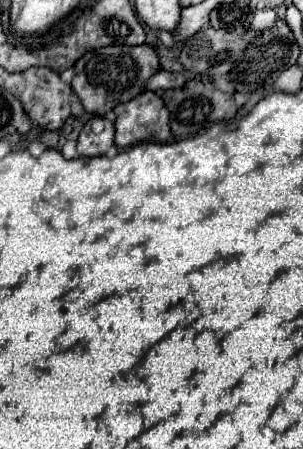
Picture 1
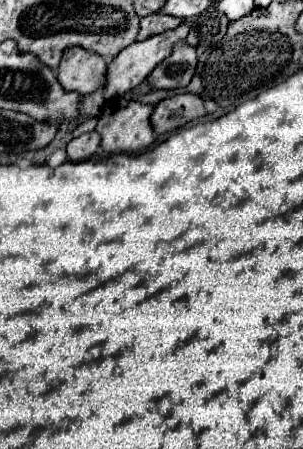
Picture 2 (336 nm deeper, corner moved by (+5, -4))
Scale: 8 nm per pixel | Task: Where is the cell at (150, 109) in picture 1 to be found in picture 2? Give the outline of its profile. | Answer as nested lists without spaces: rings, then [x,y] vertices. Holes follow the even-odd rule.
[[[124,99],[106,101],[96,125],[96,133],[102,137],[102,149],[106,153],[138,153],[148,149],[154,143],[154,131],[150,127],[152,109],[152,105],[144,105],[134,99],[128,103],[124,103]]]

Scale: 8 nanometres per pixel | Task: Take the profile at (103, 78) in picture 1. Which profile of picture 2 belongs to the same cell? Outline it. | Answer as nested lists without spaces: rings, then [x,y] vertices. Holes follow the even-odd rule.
[[[68,47],[58,65],[58,81],[66,91],[76,91],[80,95],[94,93],[104,87],[106,61],[98,53],[82,47]]]

